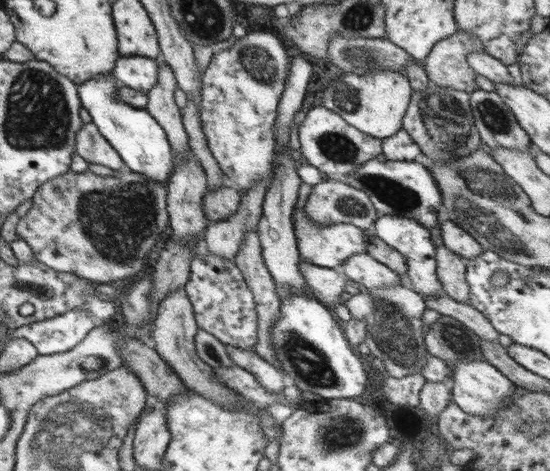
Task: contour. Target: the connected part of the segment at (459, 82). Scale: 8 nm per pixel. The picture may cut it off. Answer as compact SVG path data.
M460 30L438 41L422 64L427 76L436 85L472 93L479 88L476 73L468 64L468 55L482 52L485 52L482 40Z

